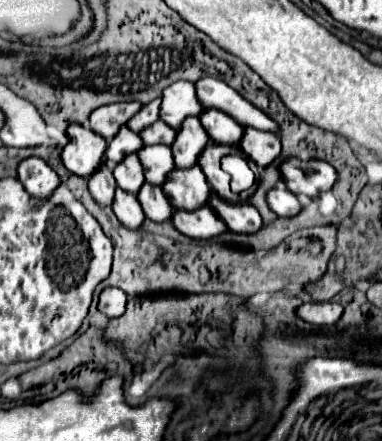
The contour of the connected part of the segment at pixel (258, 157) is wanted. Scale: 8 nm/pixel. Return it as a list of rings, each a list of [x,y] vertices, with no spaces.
[[[246,128],[240,148],[250,156],[260,168],[268,168],[282,152],[282,142],[272,132],[260,132],[256,128]]]

